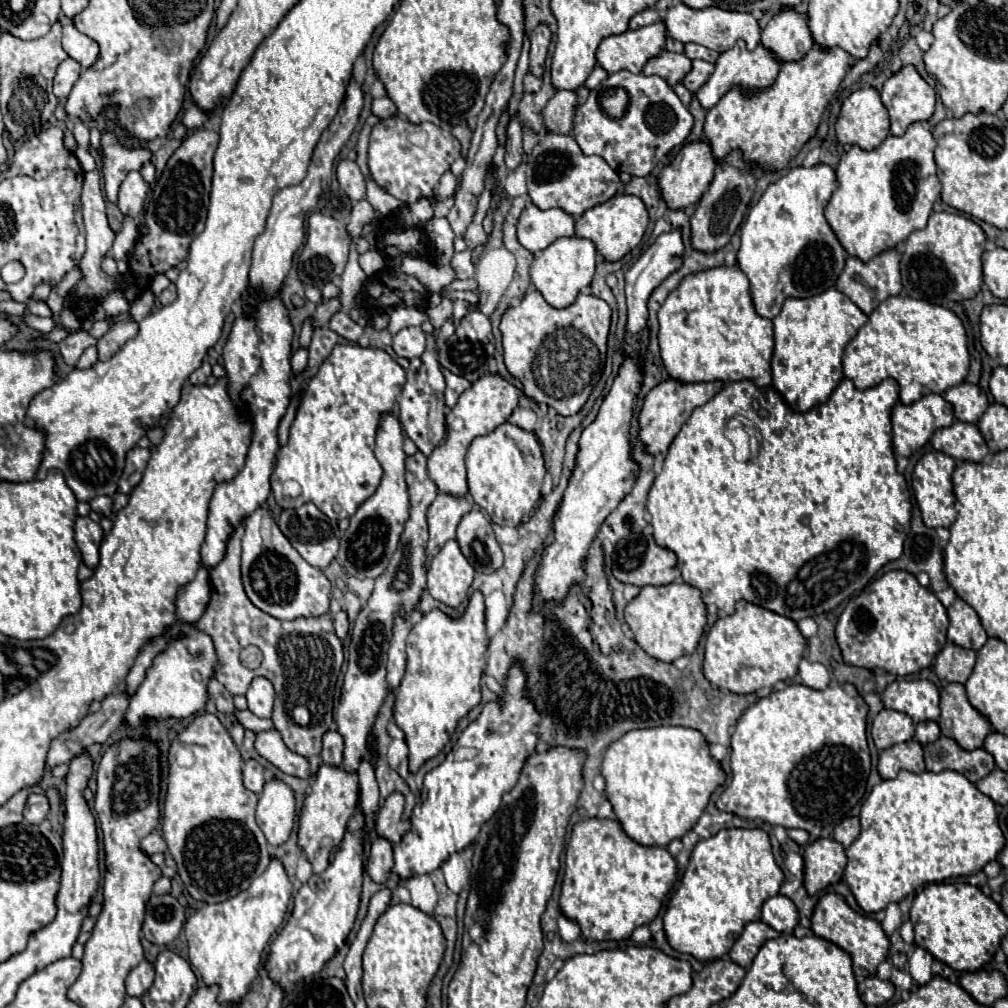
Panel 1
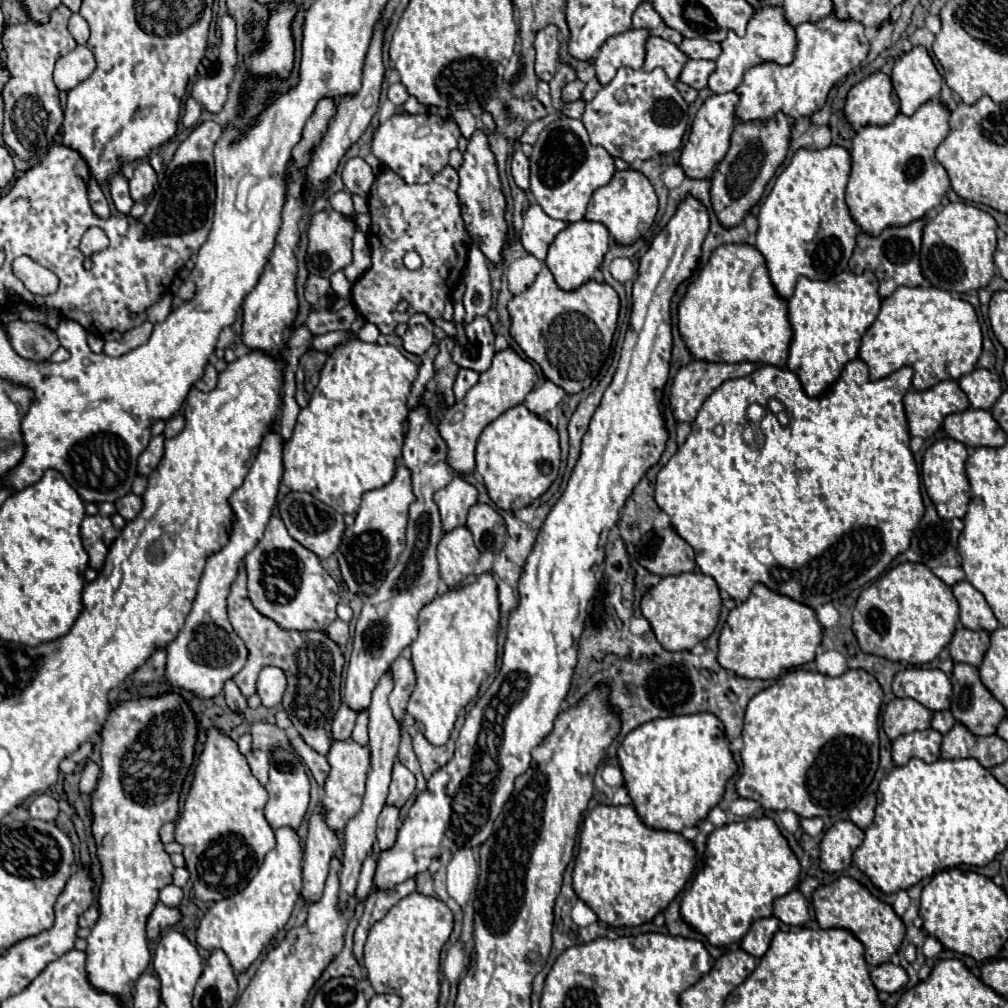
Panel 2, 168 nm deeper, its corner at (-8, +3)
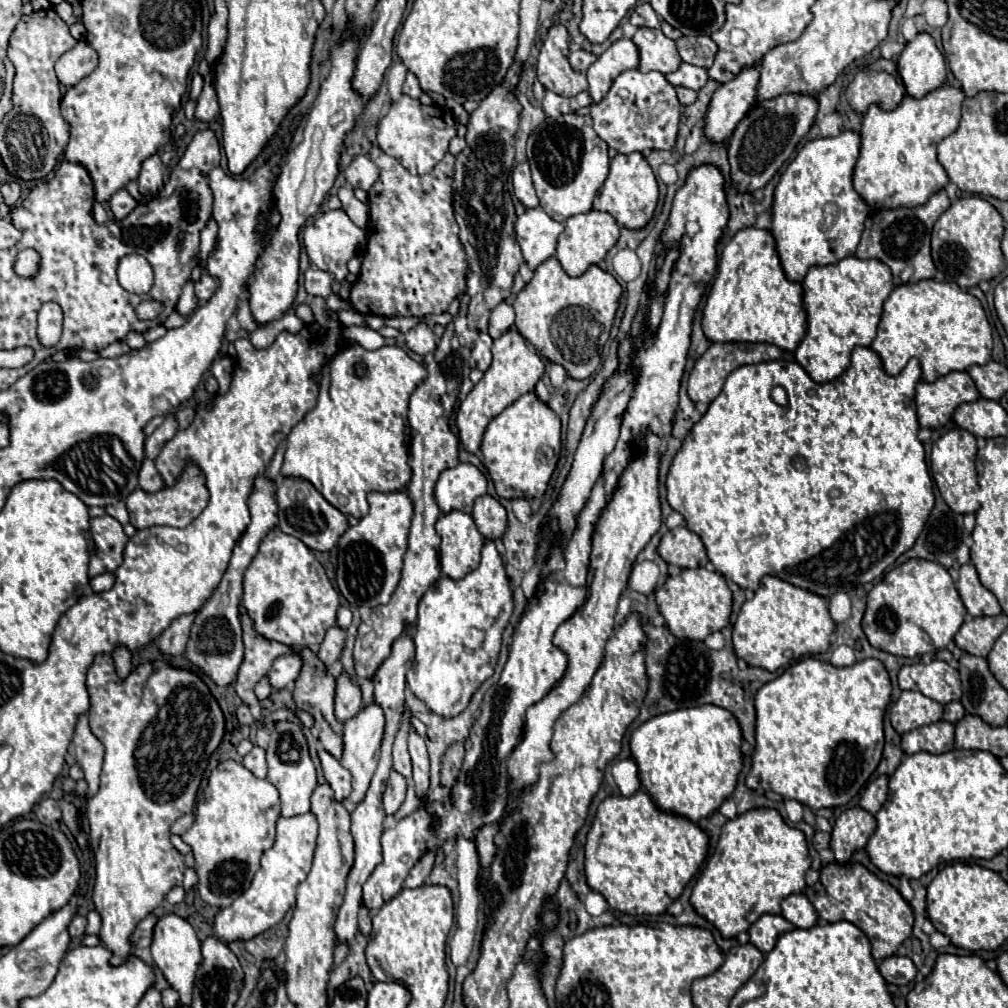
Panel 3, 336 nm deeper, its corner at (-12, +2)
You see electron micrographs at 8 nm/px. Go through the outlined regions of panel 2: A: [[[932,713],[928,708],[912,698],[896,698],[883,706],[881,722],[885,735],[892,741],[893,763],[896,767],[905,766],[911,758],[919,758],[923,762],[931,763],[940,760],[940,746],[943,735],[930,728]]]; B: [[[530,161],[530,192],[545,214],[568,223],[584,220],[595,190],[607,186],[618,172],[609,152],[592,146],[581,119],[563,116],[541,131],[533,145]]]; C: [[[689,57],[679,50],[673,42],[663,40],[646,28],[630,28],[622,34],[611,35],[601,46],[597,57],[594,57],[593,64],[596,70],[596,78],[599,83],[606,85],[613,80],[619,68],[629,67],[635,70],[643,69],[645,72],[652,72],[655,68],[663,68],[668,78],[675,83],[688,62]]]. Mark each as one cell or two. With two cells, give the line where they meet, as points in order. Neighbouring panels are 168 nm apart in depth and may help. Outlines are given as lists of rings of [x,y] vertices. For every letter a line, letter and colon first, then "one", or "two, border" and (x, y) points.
A: two, border (929, 727), (903, 733), (892, 741)
B: one
C: two, border (653, 34), (646, 40), (643, 68)

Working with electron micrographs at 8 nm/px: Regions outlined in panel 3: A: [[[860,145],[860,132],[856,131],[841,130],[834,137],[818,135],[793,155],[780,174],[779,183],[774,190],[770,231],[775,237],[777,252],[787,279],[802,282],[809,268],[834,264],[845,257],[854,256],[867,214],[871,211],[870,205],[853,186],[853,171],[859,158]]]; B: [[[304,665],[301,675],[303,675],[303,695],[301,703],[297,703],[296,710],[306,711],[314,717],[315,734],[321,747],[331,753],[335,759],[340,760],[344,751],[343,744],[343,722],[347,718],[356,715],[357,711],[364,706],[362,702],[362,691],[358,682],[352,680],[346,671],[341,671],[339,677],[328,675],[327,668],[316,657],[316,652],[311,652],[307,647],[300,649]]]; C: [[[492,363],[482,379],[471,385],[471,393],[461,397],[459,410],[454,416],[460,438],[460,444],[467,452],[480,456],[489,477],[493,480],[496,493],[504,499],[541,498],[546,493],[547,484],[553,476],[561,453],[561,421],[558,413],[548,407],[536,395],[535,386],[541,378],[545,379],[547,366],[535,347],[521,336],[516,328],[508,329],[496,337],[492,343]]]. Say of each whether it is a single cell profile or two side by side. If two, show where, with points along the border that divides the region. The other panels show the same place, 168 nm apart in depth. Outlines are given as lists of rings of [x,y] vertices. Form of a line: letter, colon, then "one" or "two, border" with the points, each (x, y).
A: one
B: two, border (336, 678), (333, 711), (334, 715), (342, 722)
C: two, border (534, 391), (530, 390), (521, 394), (484, 428), (479, 446), (481, 456)

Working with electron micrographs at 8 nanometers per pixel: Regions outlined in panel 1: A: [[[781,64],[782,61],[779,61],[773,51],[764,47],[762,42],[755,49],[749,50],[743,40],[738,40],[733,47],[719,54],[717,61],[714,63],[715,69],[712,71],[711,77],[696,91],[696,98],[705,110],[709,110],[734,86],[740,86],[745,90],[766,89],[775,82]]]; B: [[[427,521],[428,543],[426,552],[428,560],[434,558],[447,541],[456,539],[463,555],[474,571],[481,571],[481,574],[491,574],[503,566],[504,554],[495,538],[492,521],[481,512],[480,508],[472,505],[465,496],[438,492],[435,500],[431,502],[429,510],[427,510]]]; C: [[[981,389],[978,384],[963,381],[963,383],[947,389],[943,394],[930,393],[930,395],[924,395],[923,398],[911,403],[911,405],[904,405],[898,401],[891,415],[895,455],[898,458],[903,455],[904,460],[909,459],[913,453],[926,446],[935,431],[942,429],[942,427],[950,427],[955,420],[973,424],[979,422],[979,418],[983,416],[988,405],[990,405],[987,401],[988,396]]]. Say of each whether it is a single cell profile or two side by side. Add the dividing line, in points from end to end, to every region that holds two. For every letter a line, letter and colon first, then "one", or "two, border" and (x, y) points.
A: one
B: two, border (475, 507), (469, 510), (458, 522), (455, 530), (456, 538)
C: two, border (942, 394), (951, 405), (956, 419)

